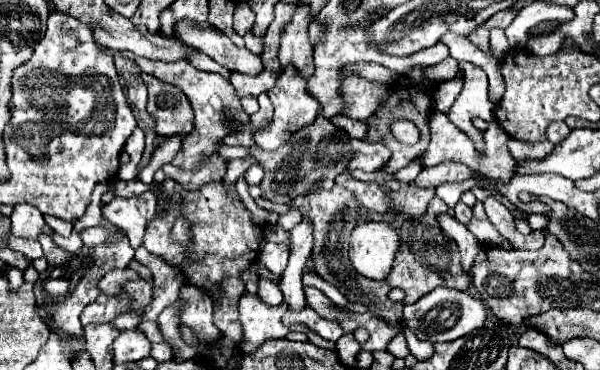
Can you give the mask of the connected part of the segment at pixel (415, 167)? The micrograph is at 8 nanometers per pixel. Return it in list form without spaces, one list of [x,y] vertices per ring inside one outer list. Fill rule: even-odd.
[[[421,154],[417,156],[417,158],[413,158],[405,168],[401,168],[399,172],[397,172],[397,178],[401,180],[401,182],[413,182],[413,178],[417,178],[417,174],[423,170],[423,166],[421,166]]]

